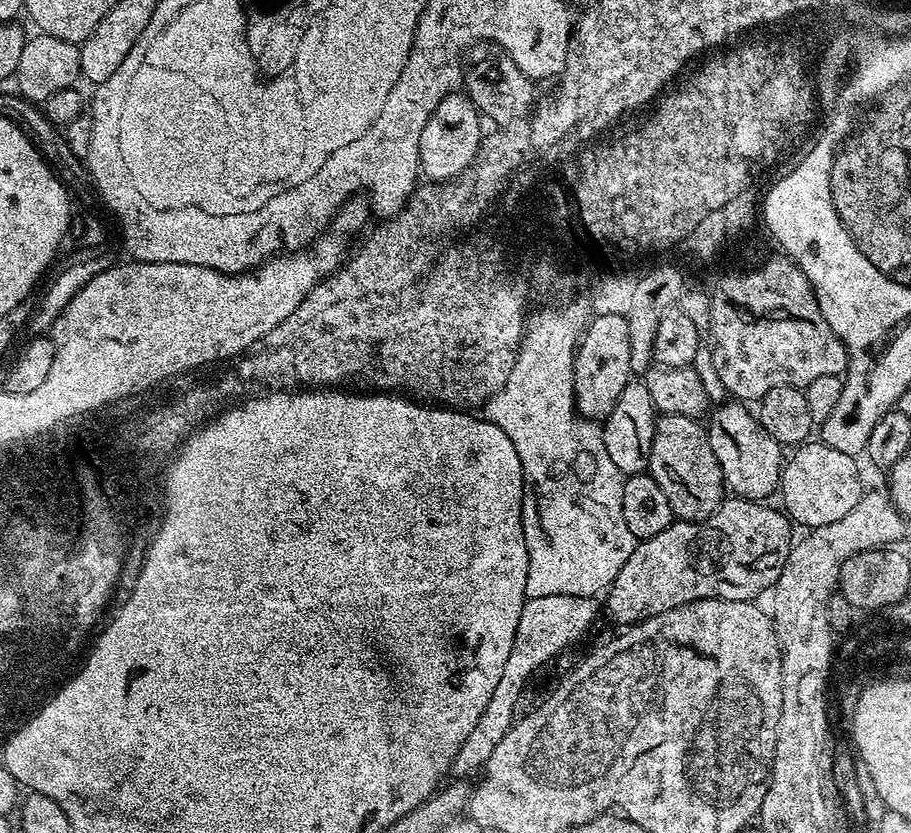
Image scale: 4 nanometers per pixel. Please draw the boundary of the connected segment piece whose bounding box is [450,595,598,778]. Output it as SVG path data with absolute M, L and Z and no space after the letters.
M550 595L543 598L525 599L522 614L519 615L514 643L511 646L509 657L506 658L505 669L502 670L502 677L498 680L497 689L494 690L493 697L487 703L486 710L482 712L478 725L474 726L474 729L467 736L467 740L459 748L458 754L454 754L450 769L453 777L468 778L464 776L470 775L471 772L479 773L483 769L488 759L493 756L493 752L497 749L499 742L502 742L502 738L506 736L512 727L517 715L517 713L515 714L515 709L518 706L528 680L532 676L532 672L558 655L561 650L582 641L587 636L598 616L597 602L598 600L593 597L576 595Z

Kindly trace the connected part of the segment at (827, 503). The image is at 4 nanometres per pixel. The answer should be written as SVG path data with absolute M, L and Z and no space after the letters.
M805 442L795 449L792 457L787 457L786 463L782 468L780 477L779 495L784 495L783 511L797 525L805 524L805 529L821 528L830 526L830 522L838 522L838 518L846 518L854 506L858 506L862 495L860 488L860 472L856 469L857 461L853 457L842 454L840 450L834 450L822 442Z

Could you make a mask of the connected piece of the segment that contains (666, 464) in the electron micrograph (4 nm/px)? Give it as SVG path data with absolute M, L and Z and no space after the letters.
M661 415L656 422L647 471L656 479L658 486L662 486L662 494L666 494L666 502L670 502L673 517L681 520L695 522L710 518L726 499L724 475L718 466L718 458L714 458L714 450L710 448L705 425L700 420L691 420L685 416Z

